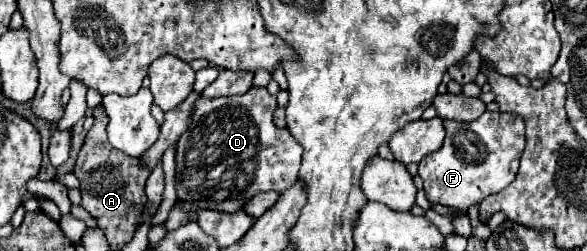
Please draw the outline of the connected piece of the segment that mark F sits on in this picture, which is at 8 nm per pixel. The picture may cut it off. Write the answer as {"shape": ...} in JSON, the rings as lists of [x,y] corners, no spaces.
{"shape":[[[484,112],[480,120],[460,124],[444,120],[446,140],[438,152],[428,154],[418,164],[424,190],[430,202],[448,206],[456,216],[468,214],[472,204],[480,204],[486,196],[504,190],[518,172],[524,150],[524,122],[516,114]]]}

